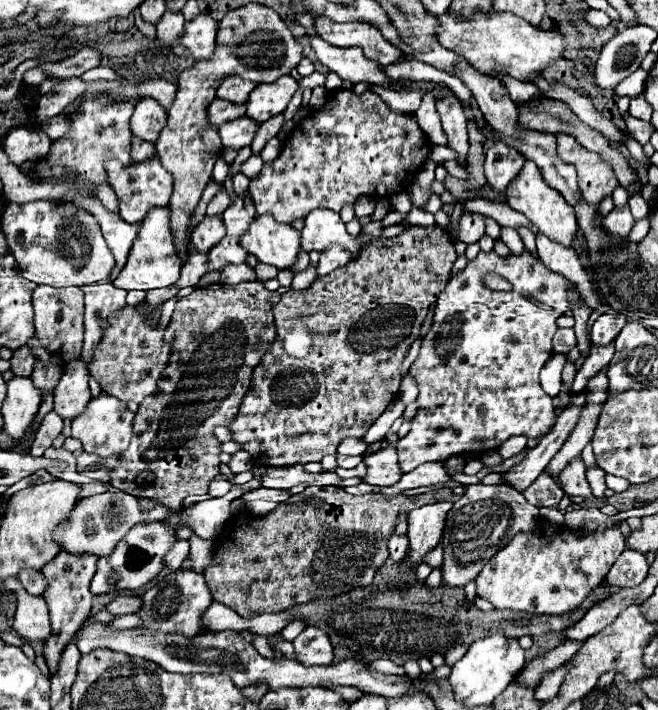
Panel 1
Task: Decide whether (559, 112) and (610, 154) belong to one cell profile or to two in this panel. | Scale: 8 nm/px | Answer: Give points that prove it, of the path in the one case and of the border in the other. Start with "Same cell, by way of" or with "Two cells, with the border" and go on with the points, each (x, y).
Same cell, by way of (586, 136)

